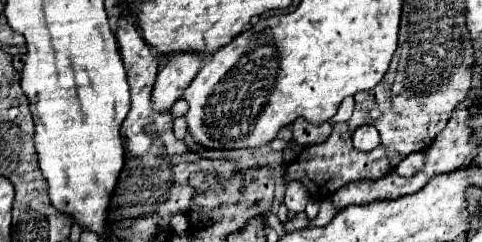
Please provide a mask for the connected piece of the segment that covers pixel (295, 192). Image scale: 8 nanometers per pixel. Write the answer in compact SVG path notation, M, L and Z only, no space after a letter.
M287 180L287 192L285 192L285 206L291 212L303 212L310 200L307 188L301 182L291 182Z

